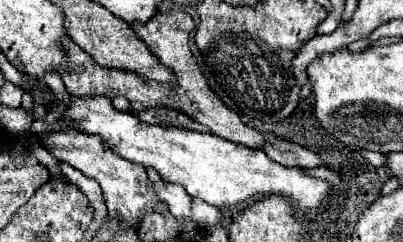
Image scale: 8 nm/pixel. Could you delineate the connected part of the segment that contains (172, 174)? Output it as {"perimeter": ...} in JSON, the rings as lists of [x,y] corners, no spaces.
{"perimeter":[[[71,97],[63,119],[75,123],[77,131],[99,135],[105,145],[123,159],[155,169],[163,181],[179,183],[191,197],[203,199],[215,207],[235,207],[237,203],[255,199],[255,195],[283,195],[301,209],[315,209],[331,189],[331,183],[313,179],[297,167],[283,167],[271,161],[265,151],[229,143],[209,133],[187,131],[179,127],[159,127],[141,123],[133,113],[117,111],[109,97]]]}

